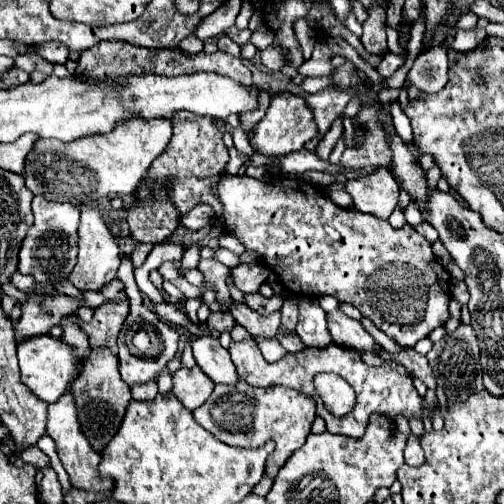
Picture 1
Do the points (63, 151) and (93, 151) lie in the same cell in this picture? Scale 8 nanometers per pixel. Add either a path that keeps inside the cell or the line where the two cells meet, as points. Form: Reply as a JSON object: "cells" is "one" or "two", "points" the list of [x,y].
{"cells":"one","points":[[78,154]]}

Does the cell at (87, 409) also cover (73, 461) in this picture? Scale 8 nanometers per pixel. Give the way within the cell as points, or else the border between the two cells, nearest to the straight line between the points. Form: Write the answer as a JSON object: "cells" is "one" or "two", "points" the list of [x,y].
{"cells":"two","points":[[69,391],[74,399],[82,432],[89,440],[91,447],[95,448],[96,452],[101,453]]}

